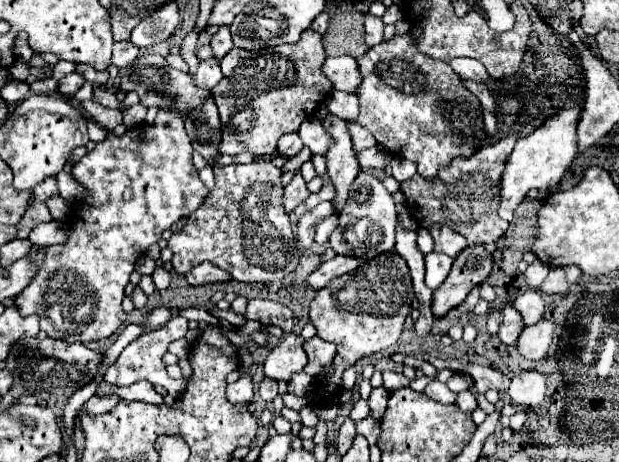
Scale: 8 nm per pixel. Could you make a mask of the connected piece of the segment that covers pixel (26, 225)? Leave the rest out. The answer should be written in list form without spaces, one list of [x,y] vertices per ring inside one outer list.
[[[34,202],[18,222],[18,238],[28,238],[32,228],[36,228],[42,222],[50,222],[50,220],[52,220],[52,216],[50,216],[46,204]]]

